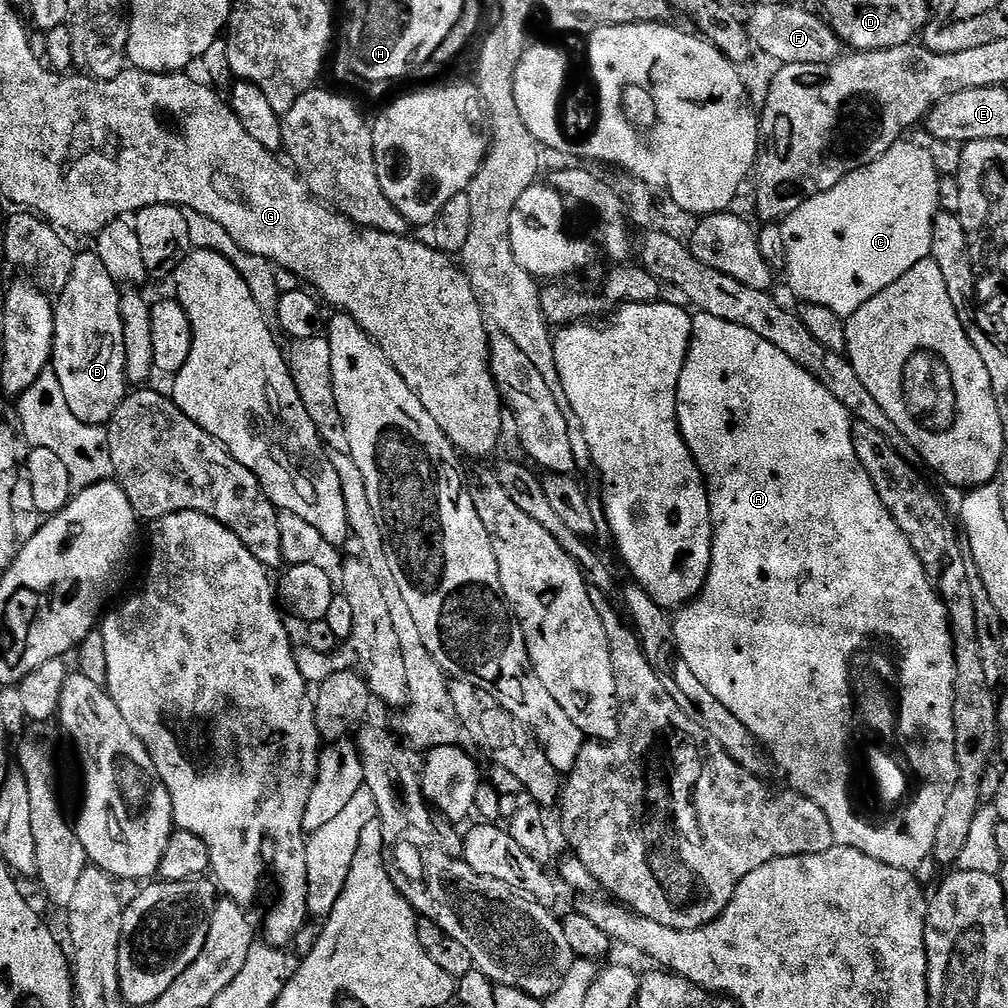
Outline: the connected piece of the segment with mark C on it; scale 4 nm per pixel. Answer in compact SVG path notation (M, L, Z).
M901 142L890 146L874 163L851 172L838 186L797 203L782 223L786 238L786 275L788 288L804 304L826 306L834 314L850 317L874 294L882 294L886 286L898 282L906 270L914 270L918 262L932 255L934 218L941 211L940 172L936 160L924 148Z

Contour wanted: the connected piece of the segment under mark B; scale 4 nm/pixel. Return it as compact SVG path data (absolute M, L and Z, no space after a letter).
M95 250L82 253L73 264L71 261L68 273L70 282L66 282L66 286L54 300L54 338L50 371L58 374L62 394L66 394L66 406L70 406L74 418L87 424L104 426L112 419L114 410L118 410L126 395L124 335L120 318L122 292L116 280L110 278L106 266L102 266L102 258L98 258Z

